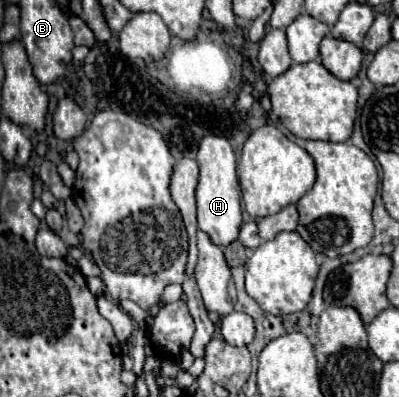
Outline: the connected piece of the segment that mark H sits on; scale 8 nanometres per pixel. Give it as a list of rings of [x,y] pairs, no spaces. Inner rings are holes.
[[[204,135],[196,161],[200,165],[200,181],[196,187],[196,205],[198,205],[198,227],[210,235],[212,243],[226,247],[238,237],[242,211],[240,211],[240,185],[236,177],[236,155],[226,137]]]

